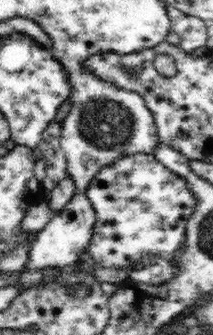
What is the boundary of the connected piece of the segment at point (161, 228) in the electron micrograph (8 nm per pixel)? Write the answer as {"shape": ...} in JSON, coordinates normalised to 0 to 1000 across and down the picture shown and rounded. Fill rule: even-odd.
{"shape":[[[582,457],[582,469],[554,475],[554,487],[512,487],[488,504],[455,510],[441,546],[423,546],[423,558],[404,555],[399,585],[446,636],[437,693],[408,746],[460,794],[610,812],[643,803],[676,773],[723,761],[746,761],[751,773],[798,788],[836,773],[840,740],[859,737],[859,716],[873,713],[873,666],[911,642],[920,600],[873,531],[761,493],[718,460]]]}

